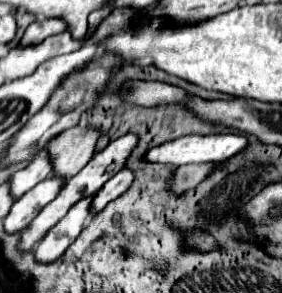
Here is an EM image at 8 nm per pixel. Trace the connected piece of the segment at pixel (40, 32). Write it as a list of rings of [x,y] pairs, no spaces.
[[[36,19],[32,25],[28,25],[28,29],[24,31],[20,45],[28,47],[28,45],[34,45],[34,43],[42,43],[42,39],[50,37],[50,35],[58,35],[66,29],[66,23],[62,19]]]

